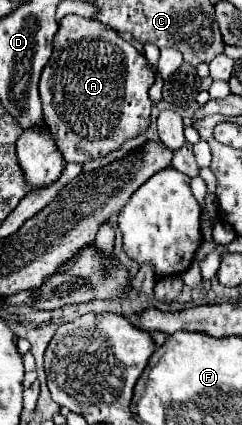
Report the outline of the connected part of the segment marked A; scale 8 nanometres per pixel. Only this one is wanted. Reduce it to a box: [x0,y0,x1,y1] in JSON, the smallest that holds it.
[39,16,155,162]

